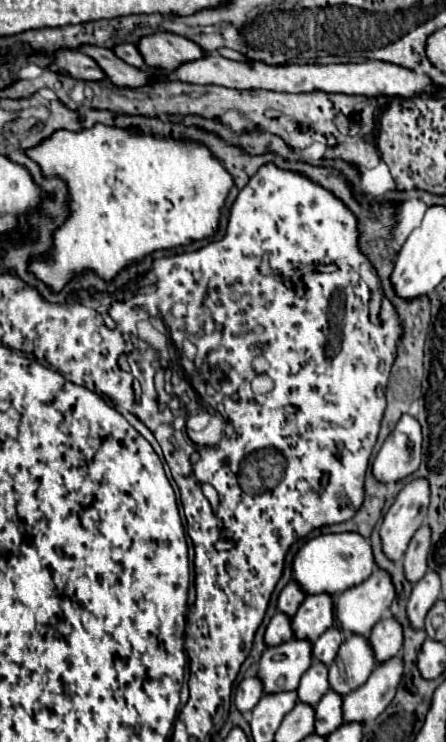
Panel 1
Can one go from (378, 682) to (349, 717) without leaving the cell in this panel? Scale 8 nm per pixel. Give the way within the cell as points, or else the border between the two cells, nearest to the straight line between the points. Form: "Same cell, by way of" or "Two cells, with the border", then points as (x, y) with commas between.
Same cell, by way of (357, 697)

